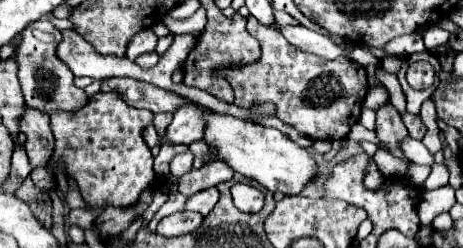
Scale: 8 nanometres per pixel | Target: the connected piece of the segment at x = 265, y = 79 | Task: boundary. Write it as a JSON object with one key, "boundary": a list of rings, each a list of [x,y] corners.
{"boundary":[[[253,16],[247,18],[247,32],[263,46],[261,60],[245,66],[231,64],[213,70],[215,76],[227,78],[235,90],[235,104],[249,108],[253,104],[259,106],[259,102],[273,102],[277,118],[311,140],[343,140],[359,120],[363,98],[369,90],[365,68],[349,58],[325,60],[307,54],[291,46],[275,26],[263,26],[261,22],[255,22]]]}

